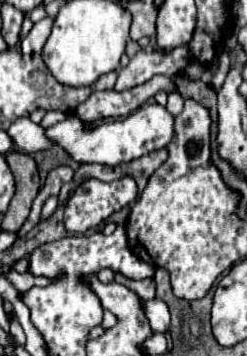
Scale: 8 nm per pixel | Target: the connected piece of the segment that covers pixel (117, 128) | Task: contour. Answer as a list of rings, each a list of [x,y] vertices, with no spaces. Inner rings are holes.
[[[145,103],[131,115],[117,121],[105,121],[97,127],[85,125],[77,115],[67,115],[65,121],[49,127],[47,135],[77,163],[119,165],[139,159],[155,149],[163,149],[173,139],[173,115],[157,103]]]

